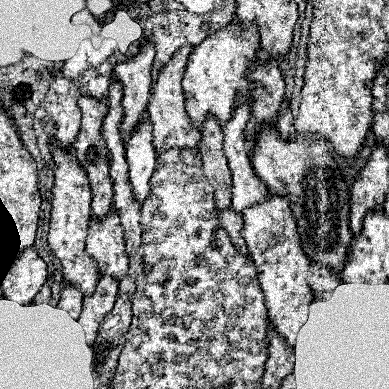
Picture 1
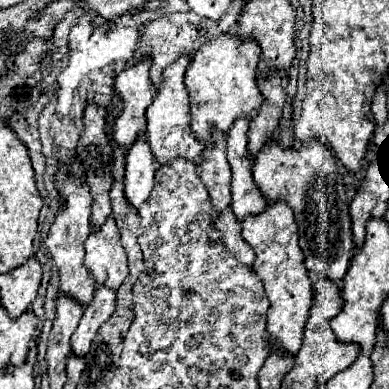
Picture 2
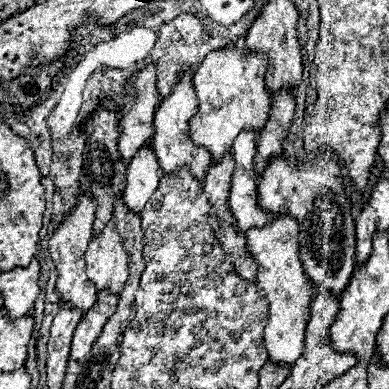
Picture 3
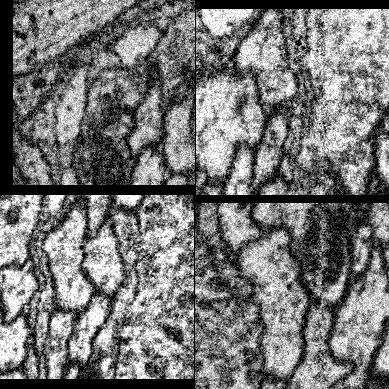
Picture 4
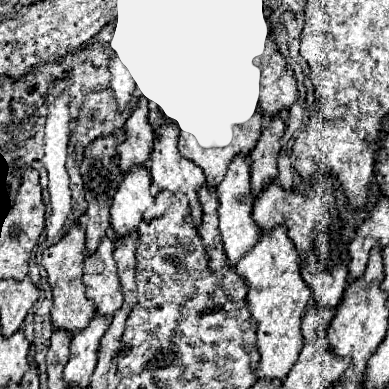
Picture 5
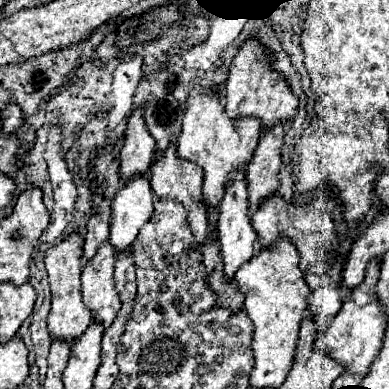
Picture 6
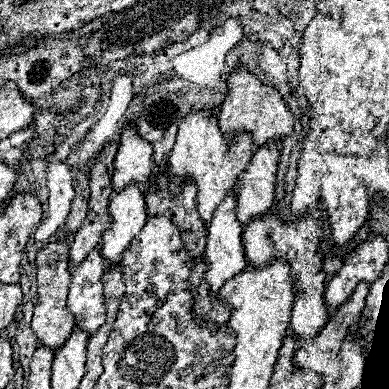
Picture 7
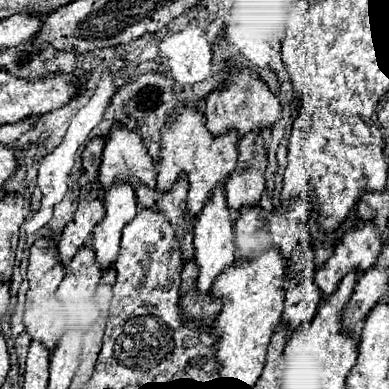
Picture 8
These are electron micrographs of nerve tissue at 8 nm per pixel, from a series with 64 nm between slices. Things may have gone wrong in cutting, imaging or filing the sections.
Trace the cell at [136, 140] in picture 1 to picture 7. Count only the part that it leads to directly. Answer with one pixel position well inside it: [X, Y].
[128, 209]

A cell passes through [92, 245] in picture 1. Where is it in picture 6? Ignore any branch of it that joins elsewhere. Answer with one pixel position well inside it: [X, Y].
[98, 292]

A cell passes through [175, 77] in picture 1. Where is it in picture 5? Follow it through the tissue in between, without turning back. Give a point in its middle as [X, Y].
[170, 172]

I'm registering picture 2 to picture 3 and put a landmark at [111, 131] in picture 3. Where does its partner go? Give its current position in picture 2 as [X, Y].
[105, 133]

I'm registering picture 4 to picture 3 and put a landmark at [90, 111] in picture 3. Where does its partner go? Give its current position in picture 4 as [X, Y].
[95, 104]

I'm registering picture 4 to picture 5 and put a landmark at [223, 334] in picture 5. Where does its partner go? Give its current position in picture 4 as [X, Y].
[223, 342]

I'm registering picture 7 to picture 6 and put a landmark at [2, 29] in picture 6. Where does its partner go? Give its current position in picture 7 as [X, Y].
[2, 24]

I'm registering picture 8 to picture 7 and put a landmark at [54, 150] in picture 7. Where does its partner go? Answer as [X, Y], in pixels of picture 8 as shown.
[42, 139]

